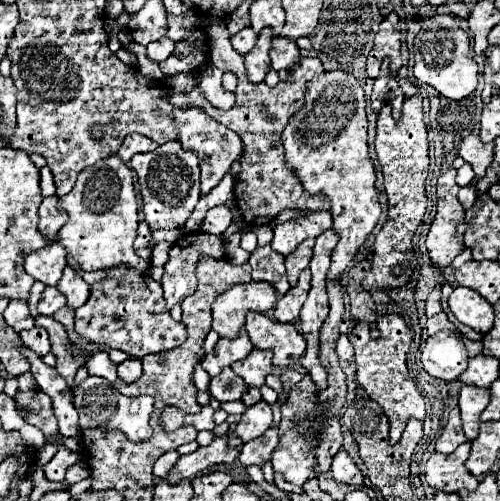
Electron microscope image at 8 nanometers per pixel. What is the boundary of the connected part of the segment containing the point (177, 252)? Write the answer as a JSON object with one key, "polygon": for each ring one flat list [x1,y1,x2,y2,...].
{"polygon":[[188,233,172,245,162,277,168,309,196,291,196,265,202,257,224,257,224,241,208,233]]}

